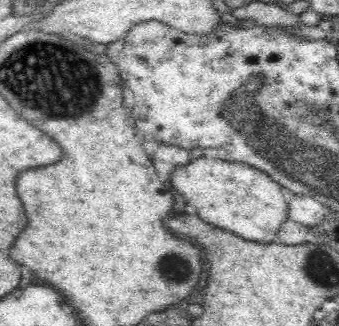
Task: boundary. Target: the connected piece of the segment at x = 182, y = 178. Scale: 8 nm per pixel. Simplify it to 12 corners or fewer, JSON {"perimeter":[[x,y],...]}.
{"perimeter":[[202,155],[170,186],[202,221],[259,245],[288,191],[246,162]]}

